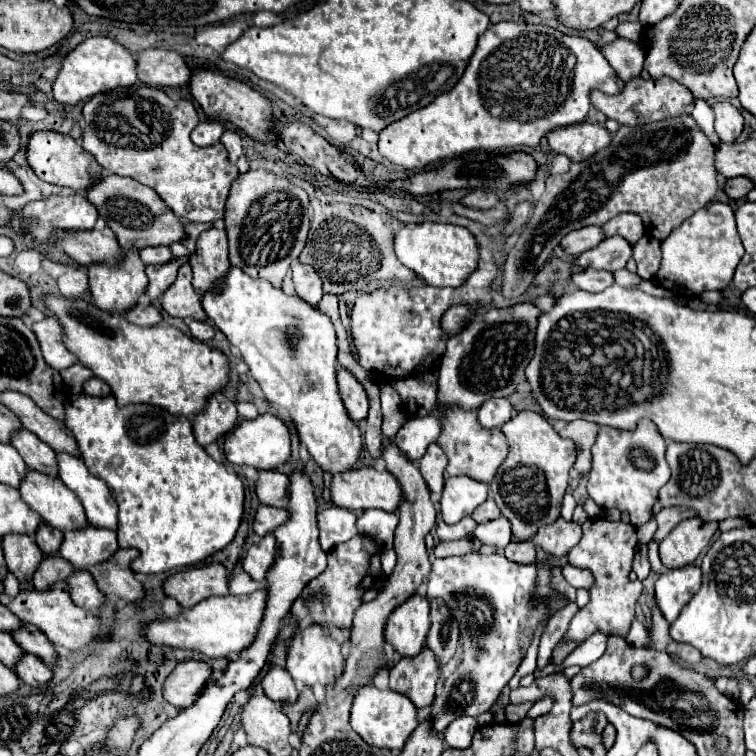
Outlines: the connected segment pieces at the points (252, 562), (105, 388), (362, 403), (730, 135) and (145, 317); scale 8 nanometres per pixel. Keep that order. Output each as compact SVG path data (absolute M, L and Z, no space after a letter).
M266 534L260 542L256 542L254 546L248 548L246 558L242 560L244 572L248 572L250 578L256 582L264 582L264 574L268 572L268 568L272 566L272 560L274 560L274 552L276 552L274 534Z
M92 376L90 380L84 382L84 392L90 394L90 396L108 396L110 394L110 386L104 380Z
M346 368L338 372L338 388L340 388L340 396L350 418L354 422L364 420L368 416L368 396L362 384L350 372L346 372Z
M722 100L712 106L716 114L716 134L722 142L734 142L740 138L744 128L744 118L736 106Z
M150 304L150 306L134 306L134 308L130 308L128 312L124 312L124 318L128 320L128 322L132 322L132 324L138 324L138 326L154 326L154 324L158 324L158 322L162 322L162 316L160 316L160 312Z

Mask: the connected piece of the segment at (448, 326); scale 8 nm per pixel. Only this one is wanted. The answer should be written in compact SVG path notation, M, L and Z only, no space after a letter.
M452 306L452 308L444 314L444 320L442 320L444 332L456 334L456 332L462 328L462 322L464 322L466 314L468 314L468 308L464 308L464 306Z

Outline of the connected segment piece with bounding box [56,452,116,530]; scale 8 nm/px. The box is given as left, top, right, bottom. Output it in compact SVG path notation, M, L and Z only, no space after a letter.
M58 452L58 478L80 498L86 518L98 528L116 530L116 504L104 480L92 476L78 456Z

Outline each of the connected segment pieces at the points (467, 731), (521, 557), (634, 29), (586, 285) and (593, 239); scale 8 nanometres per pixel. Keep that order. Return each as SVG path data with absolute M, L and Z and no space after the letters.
M456 718L446 730L444 730L444 742L454 750L466 750L472 744L472 734L476 732L478 724L476 718Z
M510 542L504 548L504 554L506 554L508 560L520 562L520 564L536 562L536 552L534 552L534 544L532 542Z
M640 22L619 23L616 33L619 37L642 42L642 24Z
M586 268L586 270L574 272L574 274L570 276L570 282L572 282L576 288L586 290L586 292L602 292L604 288L608 288L608 286L614 284L614 278L612 278L610 272Z
M586 226L586 228L580 228L580 230L570 232L568 236L564 236L560 246L564 248L566 254L580 256L582 252L598 246L604 238L606 238L606 234L600 226Z

